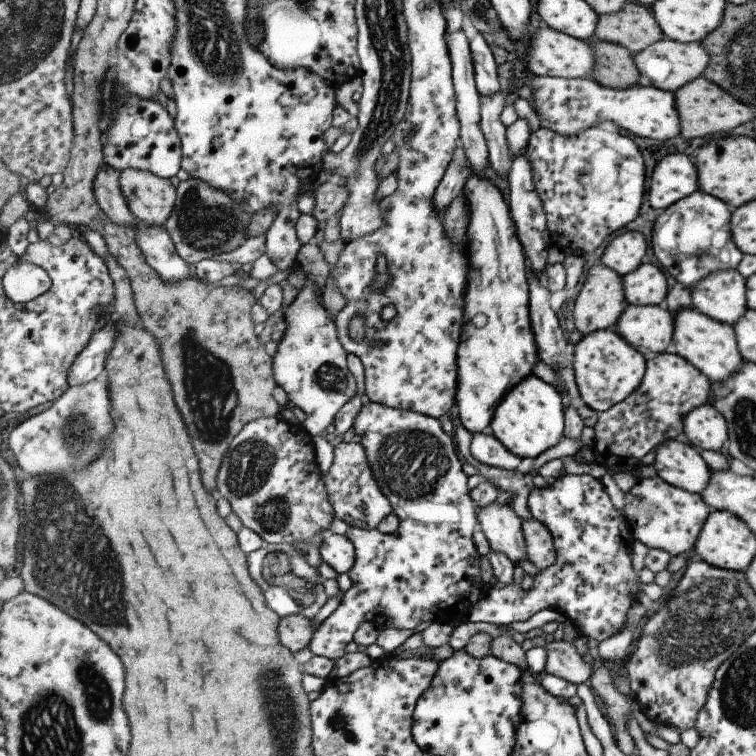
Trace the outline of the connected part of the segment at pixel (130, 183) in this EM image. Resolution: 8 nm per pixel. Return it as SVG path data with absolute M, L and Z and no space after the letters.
M122 171L120 185L133 214L147 226L166 224L176 210L178 188L151 171Z

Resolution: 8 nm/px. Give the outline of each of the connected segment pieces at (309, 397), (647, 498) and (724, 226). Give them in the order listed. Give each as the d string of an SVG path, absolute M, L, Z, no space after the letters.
M309 281L297 300L285 308L282 316L287 318L289 328L273 356L277 385L285 391L288 400L307 415L301 426L313 438L333 425L339 410L357 394L357 380L347 366L348 352L340 342L336 318L325 310L321 301L319 286Z
M658 477L638 479L620 506L634 530L635 539L649 549L663 550L671 557L691 550L709 515L709 506L699 494L670 486Z
M701 190L660 211L654 224L652 250L661 268L688 289L716 270L735 269L742 252L732 241L730 211L721 199Z

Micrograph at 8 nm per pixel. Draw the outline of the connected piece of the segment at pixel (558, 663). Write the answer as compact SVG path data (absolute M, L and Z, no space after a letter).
M587 639L587 654L591 661L585 662L573 642L551 642L545 646L546 665L544 671L555 677L577 684L588 683L597 667L597 648L600 642Z

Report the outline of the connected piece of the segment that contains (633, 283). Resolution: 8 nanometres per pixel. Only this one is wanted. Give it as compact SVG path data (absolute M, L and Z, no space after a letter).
M644 264L624 277L629 305L659 305L665 298L665 276L655 264Z

